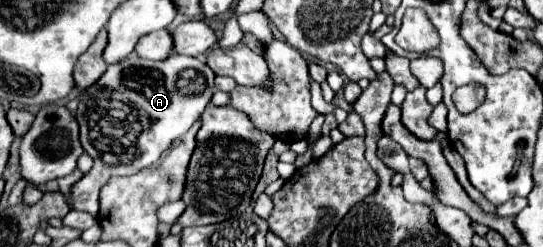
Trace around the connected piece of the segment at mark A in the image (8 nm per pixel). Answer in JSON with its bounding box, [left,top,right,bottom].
[71,54,215,216]

